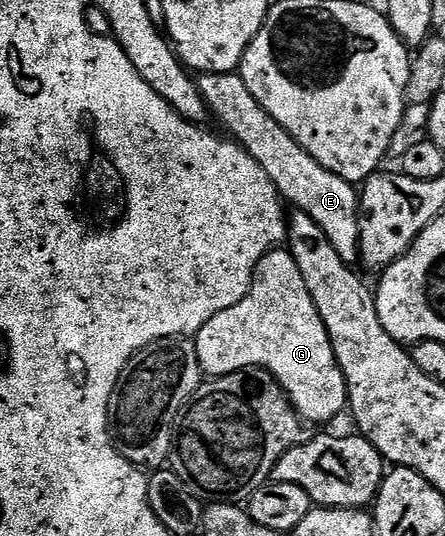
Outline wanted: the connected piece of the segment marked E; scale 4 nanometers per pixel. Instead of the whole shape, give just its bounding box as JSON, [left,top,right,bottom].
[198,72,360,266]

